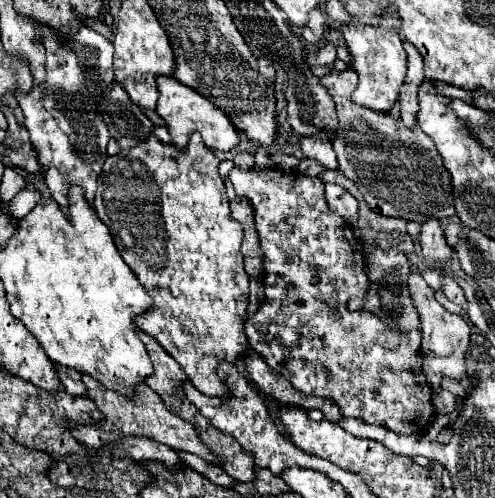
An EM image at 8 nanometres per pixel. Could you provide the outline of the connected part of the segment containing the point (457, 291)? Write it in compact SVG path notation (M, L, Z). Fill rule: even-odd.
M443 274L443 294L445 294L451 302L459 304L463 310L469 306L467 298L465 298L465 294L463 294L463 290L461 290L461 286L459 286L451 276L447 276L447 274Z

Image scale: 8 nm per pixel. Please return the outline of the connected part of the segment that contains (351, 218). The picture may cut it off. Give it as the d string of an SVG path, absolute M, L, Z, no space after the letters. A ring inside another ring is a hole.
M325 184L325 200L329 208L341 214L349 224L357 222L357 198L353 198L351 192L339 188L337 184Z

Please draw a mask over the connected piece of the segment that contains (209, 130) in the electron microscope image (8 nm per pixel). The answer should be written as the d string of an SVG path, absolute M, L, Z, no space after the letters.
M157 76L157 86L159 86L159 100L157 100L157 114L165 120L165 126L171 134L171 140L177 150L185 148L189 142L191 132L201 132L201 138L207 148L211 150L223 150L229 152L231 148L237 146L239 142L239 132L229 120L225 112L215 108L207 98L191 90L189 86L177 82L173 76Z

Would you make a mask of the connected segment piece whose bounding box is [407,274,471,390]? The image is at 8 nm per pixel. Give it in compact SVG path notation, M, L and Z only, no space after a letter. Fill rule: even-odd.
M411 274L409 276L409 294L411 300L415 302L415 308L419 312L421 320L421 354L423 354L423 374L427 378L427 384L437 390L441 384L441 378L453 378L453 380L463 380L467 378L467 364L465 364L465 352L469 348L469 334L471 326L465 322L463 316L447 312L437 300L435 292L427 286L427 282L421 278L421 274Z

